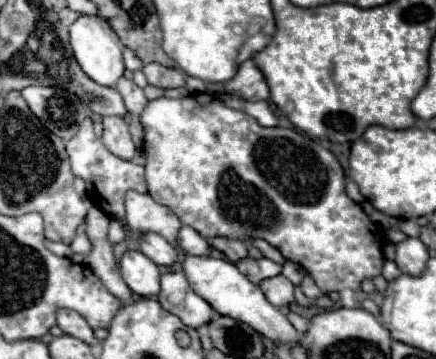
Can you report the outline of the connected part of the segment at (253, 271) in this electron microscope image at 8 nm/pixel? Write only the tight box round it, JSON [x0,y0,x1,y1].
[235,258,281,284]

